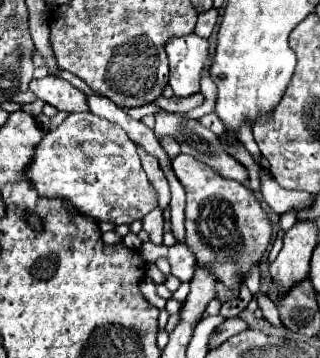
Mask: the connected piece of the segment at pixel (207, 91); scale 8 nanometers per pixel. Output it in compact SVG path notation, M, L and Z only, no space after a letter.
M210 64L206 66L206 72L204 72L204 76L202 76L200 81L200 92L205 98L204 104L200 108L188 112L186 118L198 118L198 116L204 116L204 114L209 114L214 111L216 104L216 85L210 80L210 76L208 76L208 68L210 68Z

